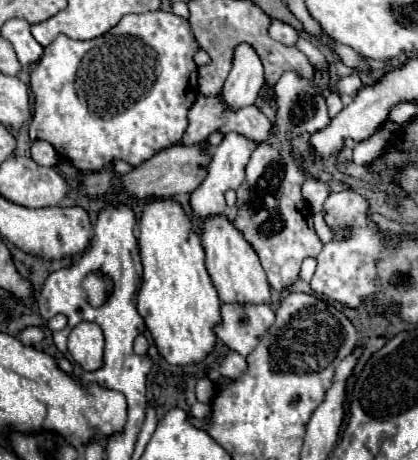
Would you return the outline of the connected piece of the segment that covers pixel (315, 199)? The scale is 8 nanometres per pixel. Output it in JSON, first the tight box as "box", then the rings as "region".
{"box":[303,182,347,212],"region":[[[305,182],[303,184],[303,198],[309,202],[309,208],[313,212],[321,212],[323,210],[323,202],[327,198],[327,194],[331,190],[341,190],[341,188],[347,188],[347,186],[329,186],[325,182]]]}

